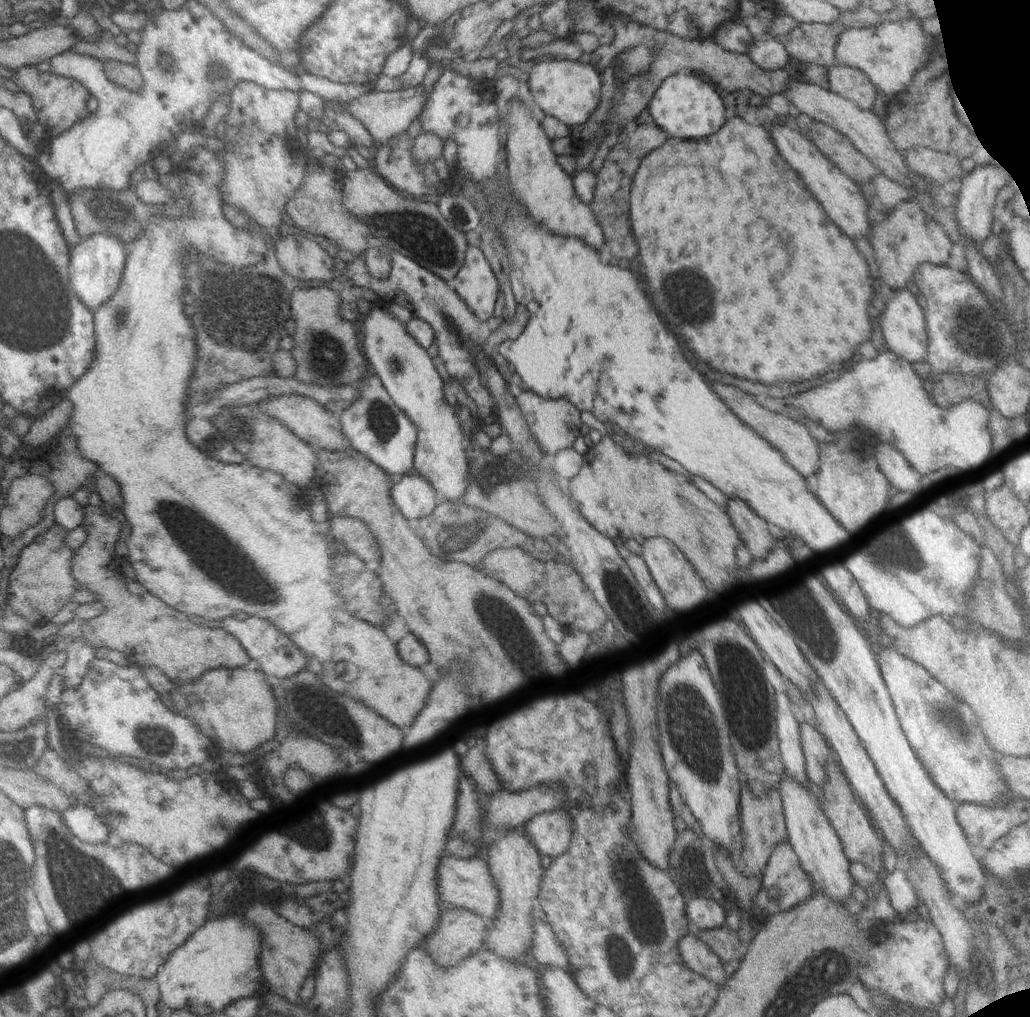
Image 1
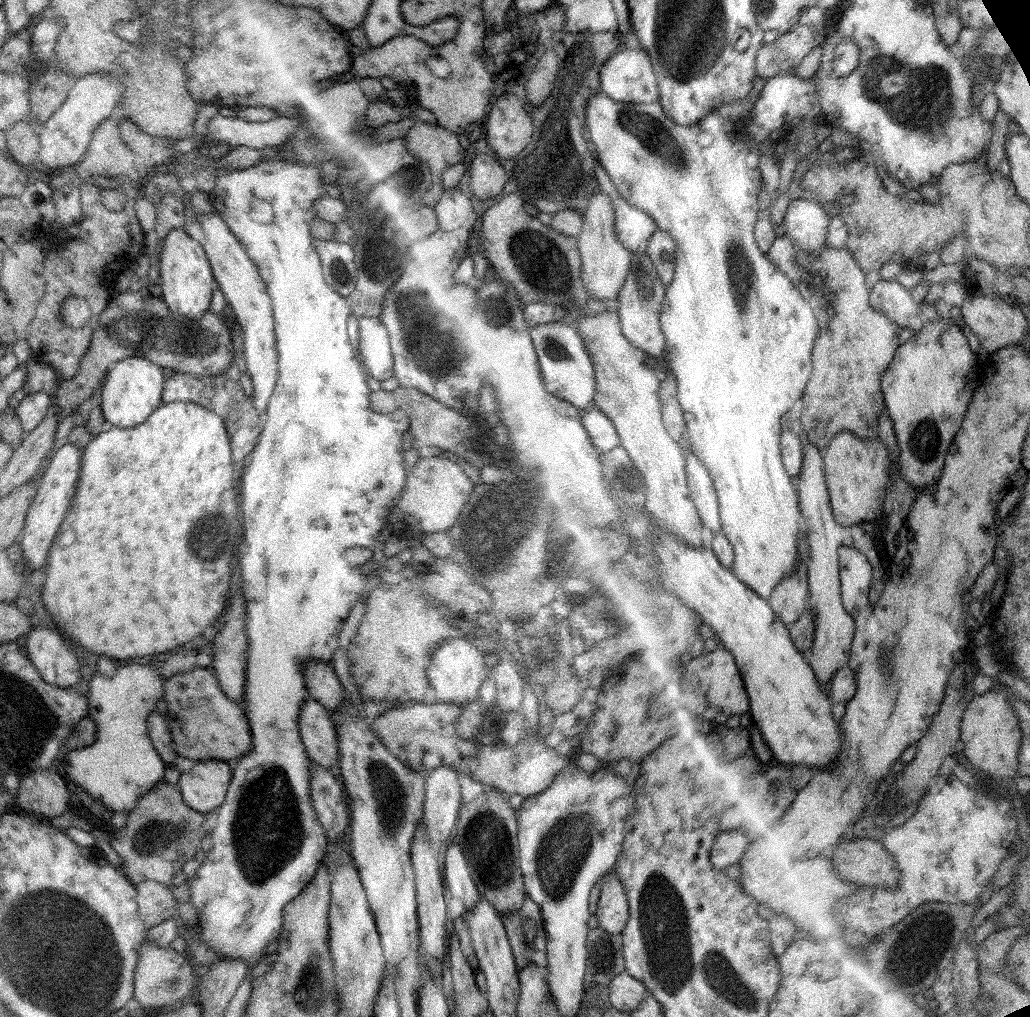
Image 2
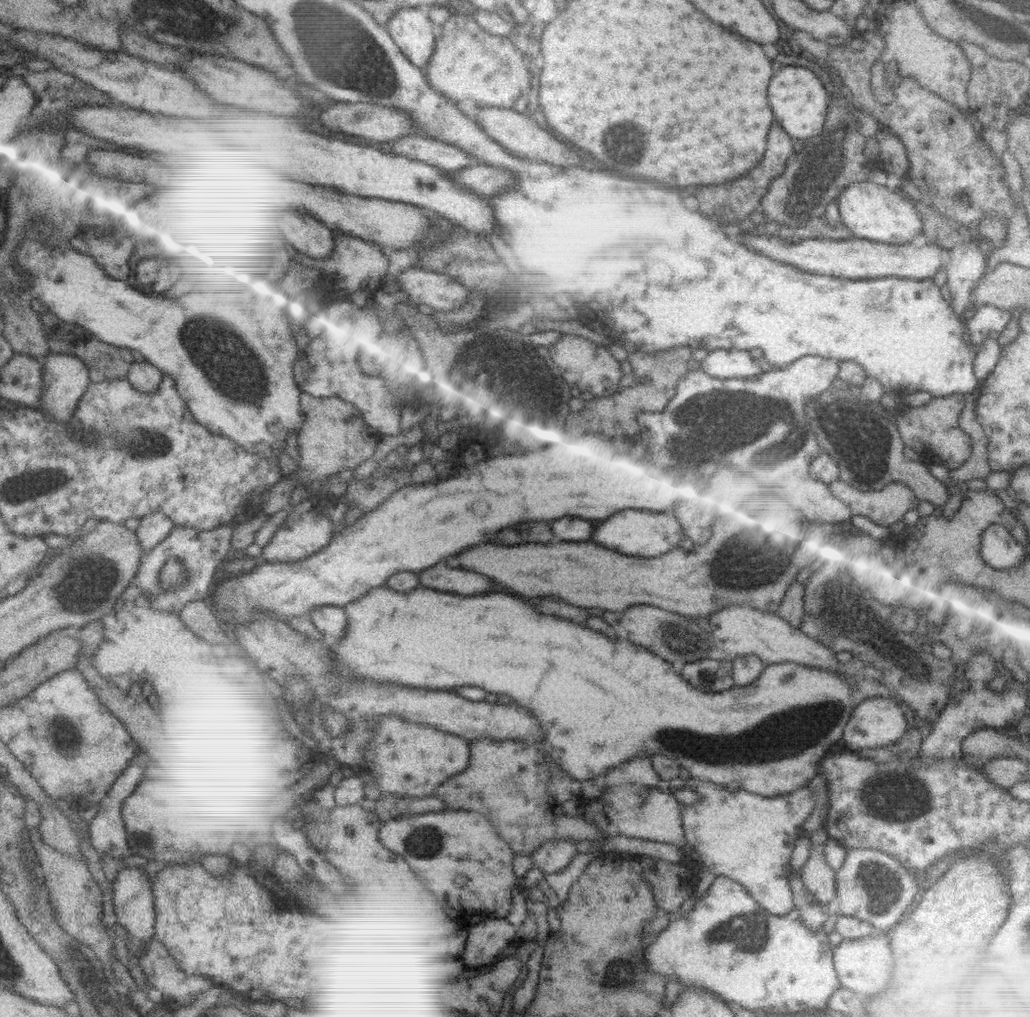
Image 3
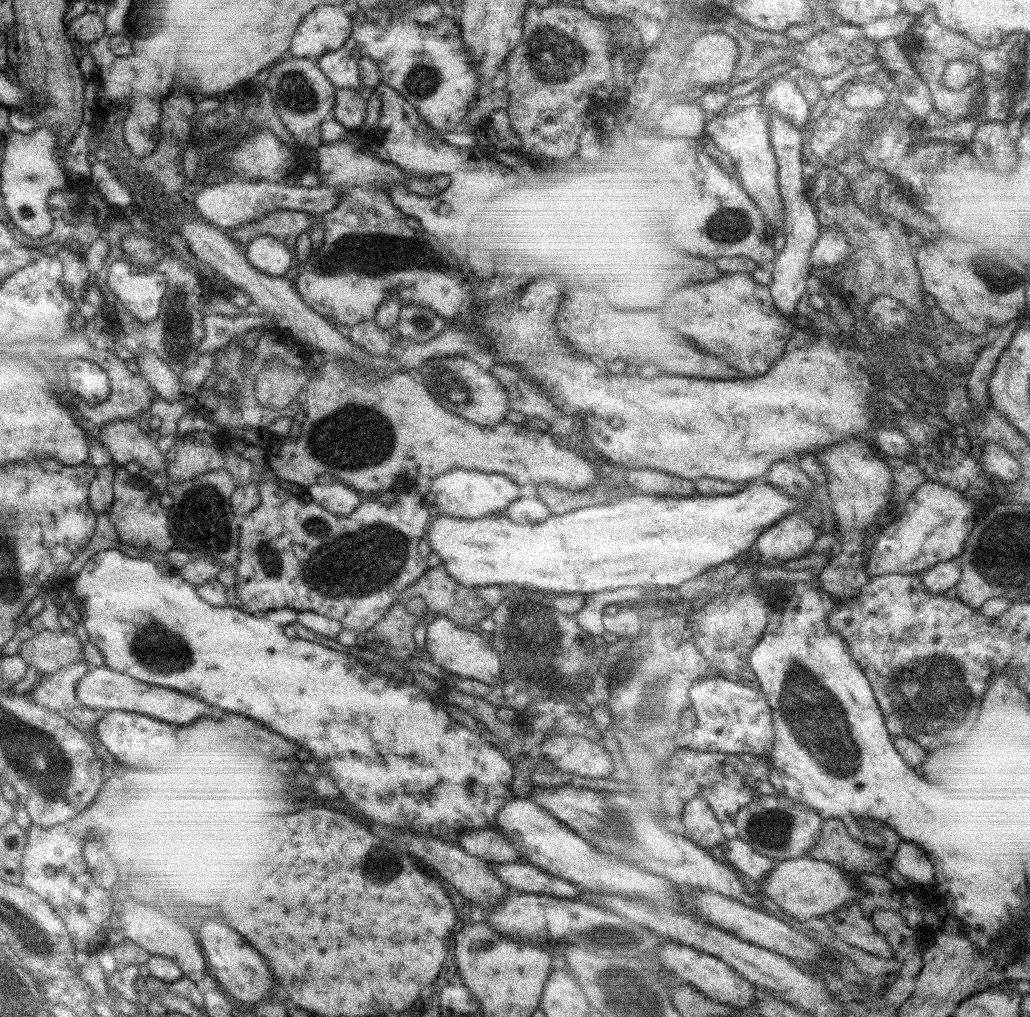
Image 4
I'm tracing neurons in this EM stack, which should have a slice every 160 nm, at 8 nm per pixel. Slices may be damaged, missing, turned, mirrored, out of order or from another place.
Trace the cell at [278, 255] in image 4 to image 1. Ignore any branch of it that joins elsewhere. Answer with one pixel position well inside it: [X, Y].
[95, 266]

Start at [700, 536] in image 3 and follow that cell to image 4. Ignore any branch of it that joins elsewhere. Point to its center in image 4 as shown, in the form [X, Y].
[293, 553]

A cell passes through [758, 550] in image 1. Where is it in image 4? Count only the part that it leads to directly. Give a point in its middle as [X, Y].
[491, 845]

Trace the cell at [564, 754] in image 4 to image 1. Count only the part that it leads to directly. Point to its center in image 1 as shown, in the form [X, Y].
[675, 577]

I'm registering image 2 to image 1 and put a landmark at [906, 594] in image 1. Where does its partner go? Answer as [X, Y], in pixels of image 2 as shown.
[289, 875]

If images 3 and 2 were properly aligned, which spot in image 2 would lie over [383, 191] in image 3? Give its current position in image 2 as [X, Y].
[370, 735]

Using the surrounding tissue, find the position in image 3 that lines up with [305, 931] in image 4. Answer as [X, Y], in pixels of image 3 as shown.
[684, 61]

